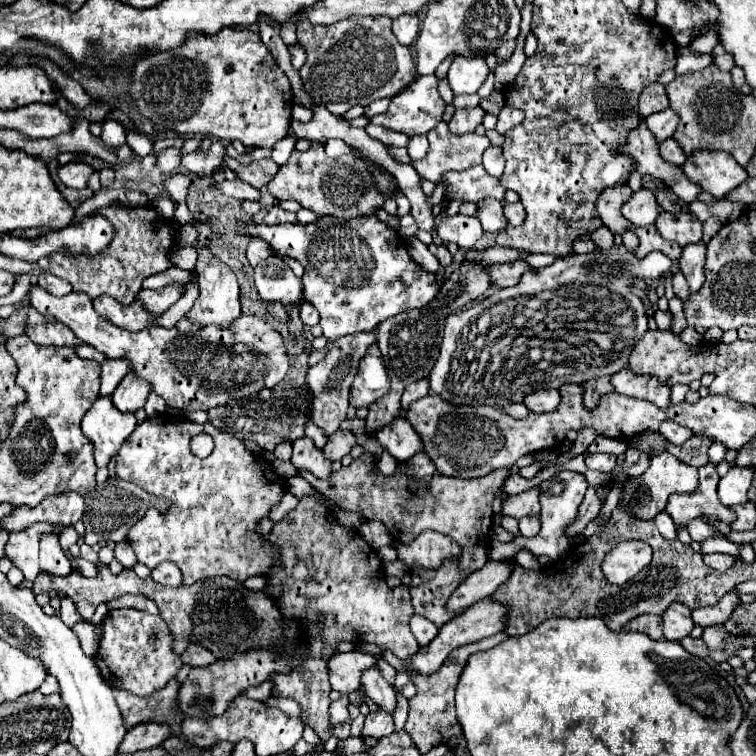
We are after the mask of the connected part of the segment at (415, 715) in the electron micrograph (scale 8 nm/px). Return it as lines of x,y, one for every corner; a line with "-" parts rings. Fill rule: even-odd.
496,633
492,637
486,637
482,641
458,647
450,653
450,657
446,659
446,663
434,673
434,675
414,675
412,681
418,687
418,693
410,699
410,709
408,709
408,721
406,721
406,733
412,737
412,741
416,743
416,747
420,749
420,753
428,753
432,747
446,743
452,737
462,737
462,727
456,719
456,707
454,707
454,691
458,685
458,679
466,667
466,661
472,653
478,653
482,649
490,649
502,641
506,641
508,635
506,633

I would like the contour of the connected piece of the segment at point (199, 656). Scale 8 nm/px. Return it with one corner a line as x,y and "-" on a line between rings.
190,643
180,657
182,657
182,663
186,663
190,667
206,667
216,661
216,657
208,649
204,649
202,645
196,645
196,643

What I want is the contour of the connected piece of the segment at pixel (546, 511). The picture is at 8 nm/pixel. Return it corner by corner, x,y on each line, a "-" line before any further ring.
560,471
558,475
554,475
552,479
544,481
540,485
540,505
542,505
542,529
538,533
538,537
534,539
512,539
510,543
500,543
500,541
492,541
488,547
488,559
490,561
498,561
498,559
512,559
514,553
518,553
520,549
528,549
534,555
548,555
552,561
558,561
566,551
568,551
568,541
560,541
560,533
566,531
566,527
570,523
574,523
574,519
578,517
578,507
584,499
584,493
588,489
588,481
584,479
584,475
574,473
574,471

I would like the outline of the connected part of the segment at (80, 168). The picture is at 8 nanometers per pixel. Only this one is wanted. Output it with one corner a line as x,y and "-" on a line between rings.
72,161
58,169
58,177
62,179
62,183
72,189
86,189
92,173
94,173
94,169
82,161

